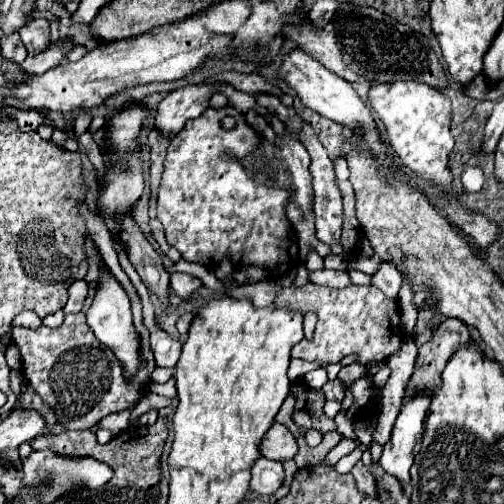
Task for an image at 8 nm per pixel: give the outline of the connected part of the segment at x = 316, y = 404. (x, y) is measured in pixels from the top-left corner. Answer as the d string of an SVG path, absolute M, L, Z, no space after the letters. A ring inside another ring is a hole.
M293 384L291 390L297 396L297 406L293 414L293 420L297 426L315 428L315 430L335 430L335 422L323 414L323 392L321 390L315 390L303 384Z

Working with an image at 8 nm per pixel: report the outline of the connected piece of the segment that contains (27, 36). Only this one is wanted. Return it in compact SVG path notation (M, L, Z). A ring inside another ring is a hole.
M35 18L31 22L27 22L25 26L19 28L19 36L25 44L25 48L29 50L29 54L39 54L43 52L51 38L49 38L49 22L45 18Z

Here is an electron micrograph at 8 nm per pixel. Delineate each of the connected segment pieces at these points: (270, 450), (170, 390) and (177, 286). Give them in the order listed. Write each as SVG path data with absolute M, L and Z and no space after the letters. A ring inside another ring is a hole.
M273 424L271 430L265 434L265 440L261 442L261 454L269 460L293 460L297 454L297 440L283 424Z
M174 378L170 379L169 382L165 382L165 384L157 384L157 382L151 382L149 390L151 390L153 394L163 394L163 396L175 398L175 394L177 394L177 388L175 384L176 381Z
M173 272L170 274L170 285L178 297L188 300L192 293L202 286L202 282L186 273Z

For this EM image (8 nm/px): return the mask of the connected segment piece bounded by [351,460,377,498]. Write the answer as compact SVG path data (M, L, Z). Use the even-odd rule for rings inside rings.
M357 460L357 464L353 466L351 474L355 476L359 490L361 490L361 492L365 492L365 494L369 494L369 498L375 498L375 494L377 494L375 478L371 476L371 472L369 472L369 468L363 464L363 460Z

